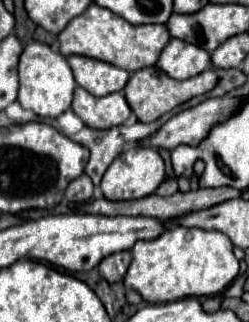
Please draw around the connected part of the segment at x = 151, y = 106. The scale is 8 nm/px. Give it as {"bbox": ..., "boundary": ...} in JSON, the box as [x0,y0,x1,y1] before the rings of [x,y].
{"bbox":[125,67,217,123],"boundary":[[[145,67],[145,69],[139,69],[135,71],[127,85],[125,85],[125,97],[127,97],[127,103],[131,107],[131,111],[137,115],[139,121],[143,123],[151,123],[155,119],[159,119],[161,115],[169,113],[173,107],[189,101],[191,97],[195,95],[203,95],[203,93],[209,93],[213,87],[217,85],[217,73],[215,69],[207,69],[191,79],[185,79],[185,81],[175,81],[171,79],[169,75],[157,75],[157,71],[153,67]]]}

